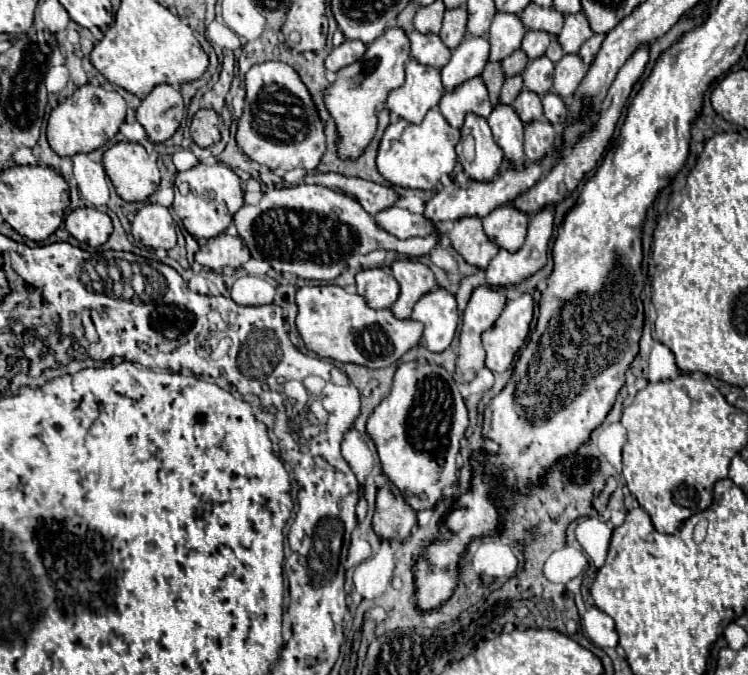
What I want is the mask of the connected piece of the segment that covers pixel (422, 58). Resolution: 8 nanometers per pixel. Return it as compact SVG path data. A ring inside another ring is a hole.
M412 31L412 33L408 33L408 39L410 39L410 51L412 51L410 55L418 63L442 69L452 55L452 51L442 43L440 35L436 35L436 33Z

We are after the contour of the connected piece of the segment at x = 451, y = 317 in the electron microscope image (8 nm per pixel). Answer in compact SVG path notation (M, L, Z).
M436 285L418 299L412 319L424 323L424 345L436 353L444 351L452 343L458 325L456 297Z

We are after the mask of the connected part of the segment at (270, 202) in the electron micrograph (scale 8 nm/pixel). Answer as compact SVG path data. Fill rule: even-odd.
M306 183L264 193L256 207L240 207L234 215L234 223L254 259L262 257L276 271L290 271L300 279L314 281L330 281L338 277L342 267L346 267L348 259L356 253L366 255L374 249L392 249L408 257L420 257L430 253L438 243L438 237L396 239L378 227L374 217L350 195Z

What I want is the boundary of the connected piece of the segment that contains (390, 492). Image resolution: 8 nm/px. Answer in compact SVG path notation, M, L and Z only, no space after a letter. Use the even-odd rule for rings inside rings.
M392 483L378 489L376 513L374 513L374 531L382 539L404 541L410 535L410 529L416 523L416 511L406 503L402 495L396 495Z

